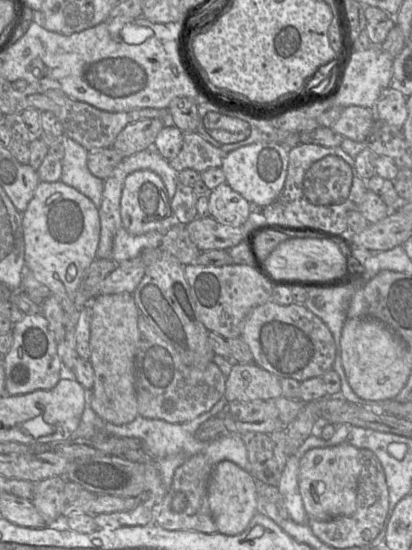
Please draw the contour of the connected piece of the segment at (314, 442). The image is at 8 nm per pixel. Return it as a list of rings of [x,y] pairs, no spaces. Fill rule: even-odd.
[[[311,434],[297,451],[288,457],[278,484],[278,490],[289,517],[297,524],[307,523],[307,514],[299,490],[298,472],[300,460],[304,454],[312,449],[326,447],[326,440]]]

